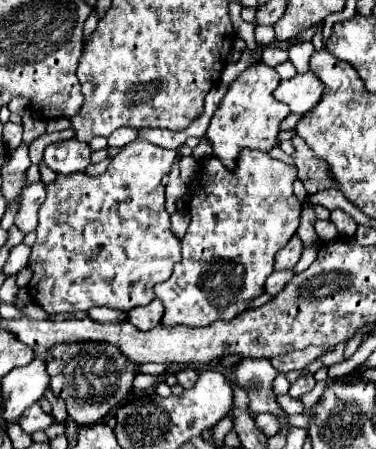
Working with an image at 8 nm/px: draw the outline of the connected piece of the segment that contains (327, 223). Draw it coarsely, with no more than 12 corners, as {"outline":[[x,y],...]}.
{"outline":[[317,220],[314,226],[325,243],[339,235],[330,220]]}

